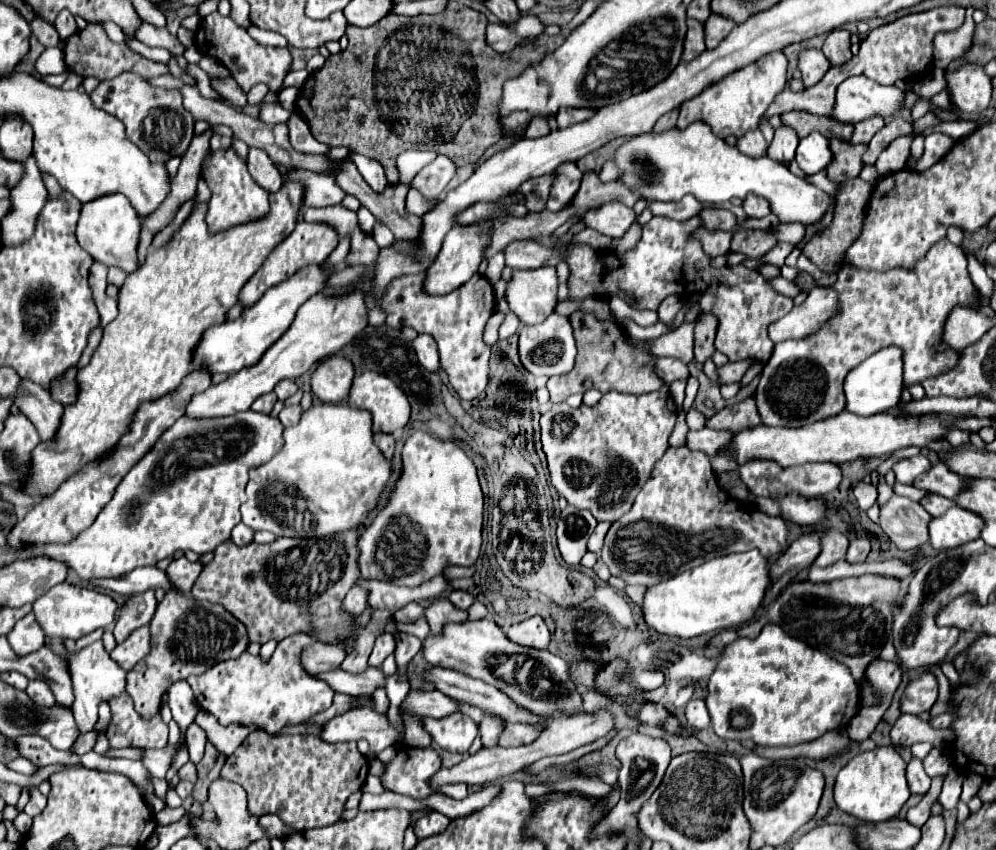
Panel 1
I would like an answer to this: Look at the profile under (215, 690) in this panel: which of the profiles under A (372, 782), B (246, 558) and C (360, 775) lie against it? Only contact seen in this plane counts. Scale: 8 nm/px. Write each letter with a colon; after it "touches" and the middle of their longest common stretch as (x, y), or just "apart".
A: apart
B: touches (299, 632)
C: touches (266, 731)

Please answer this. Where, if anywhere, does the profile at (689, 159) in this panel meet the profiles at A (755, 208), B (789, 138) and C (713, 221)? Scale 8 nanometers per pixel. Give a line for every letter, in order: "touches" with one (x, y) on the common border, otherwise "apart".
A: touches (761, 196)
B: touches (777, 160)
C: touches (713, 205)

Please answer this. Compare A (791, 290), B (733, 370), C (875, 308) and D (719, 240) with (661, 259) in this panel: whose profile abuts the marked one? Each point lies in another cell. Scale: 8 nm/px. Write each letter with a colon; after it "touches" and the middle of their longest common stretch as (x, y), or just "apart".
A: touches (776, 291)
B: touches (745, 358)
C: touches (771, 352)
D: touches (698, 241)

